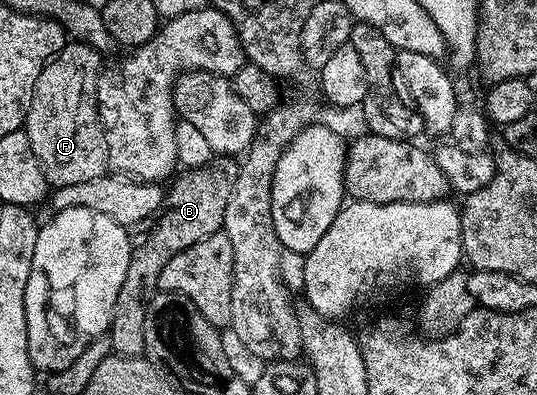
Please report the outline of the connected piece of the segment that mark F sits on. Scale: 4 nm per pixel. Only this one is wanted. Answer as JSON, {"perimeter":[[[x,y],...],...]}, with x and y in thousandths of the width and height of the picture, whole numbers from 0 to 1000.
{"perimeter":[[[127,106],[119,111],[117,124],[101,142],[76,177],[76,187],[65,210],[61,228],[61,248],[54,258],[54,278],[47,306],[47,332],[54,349],[54,370],[58,387],[65,392],[65,403],[73,408],[80,443],[88,448],[89,468],[112,476],[114,471],[136,471],[136,461],[166,461],[166,451],[188,451],[201,443],[203,418],[199,413],[199,362],[192,347],[192,319],[184,311],[184,261],[177,241],[181,238],[181,208],[184,205],[184,185],[188,180],[188,159],[184,162],[186,134],[162,111],[149,106]]]}

